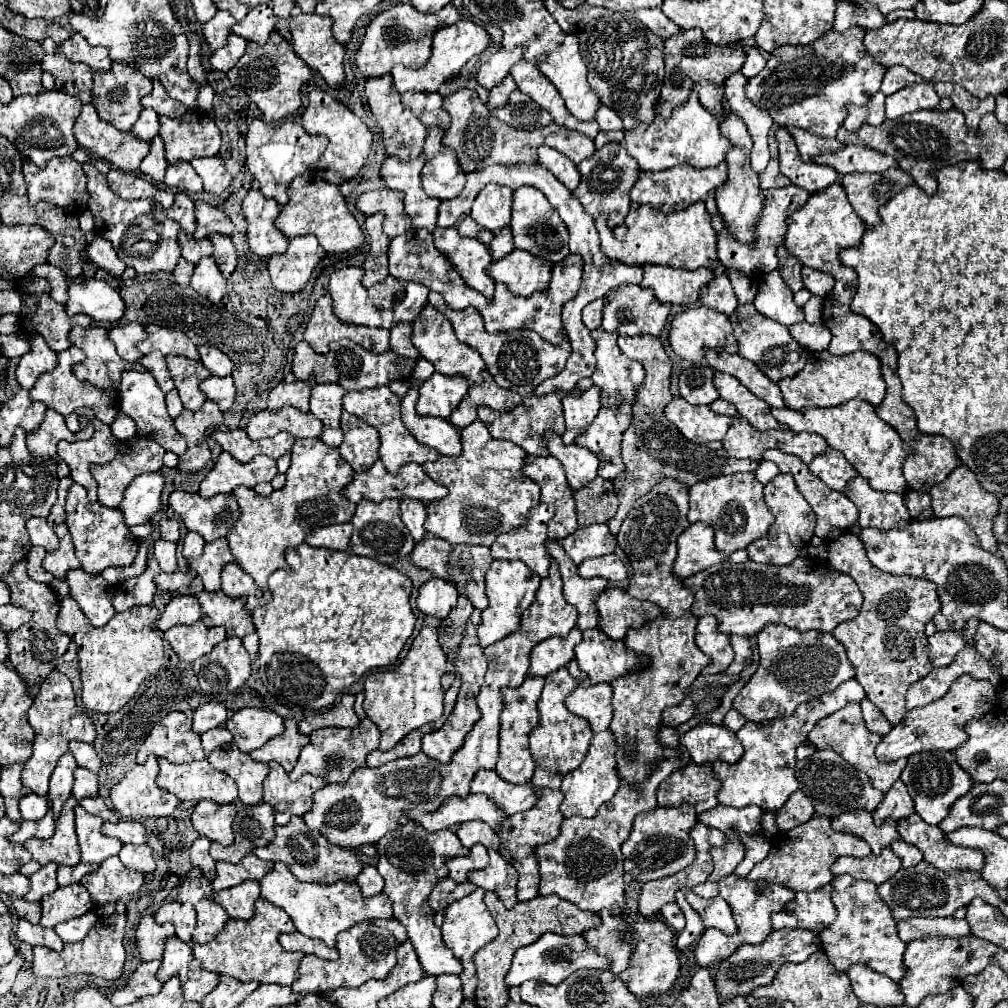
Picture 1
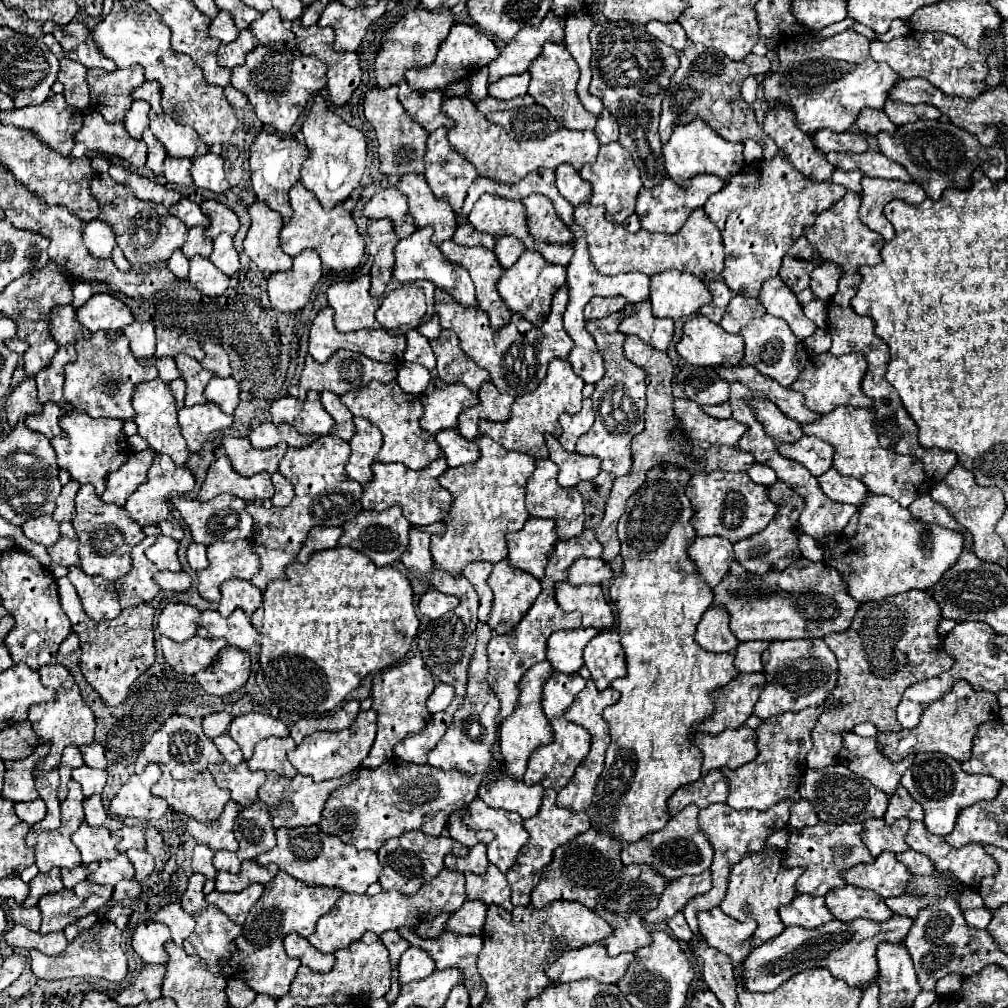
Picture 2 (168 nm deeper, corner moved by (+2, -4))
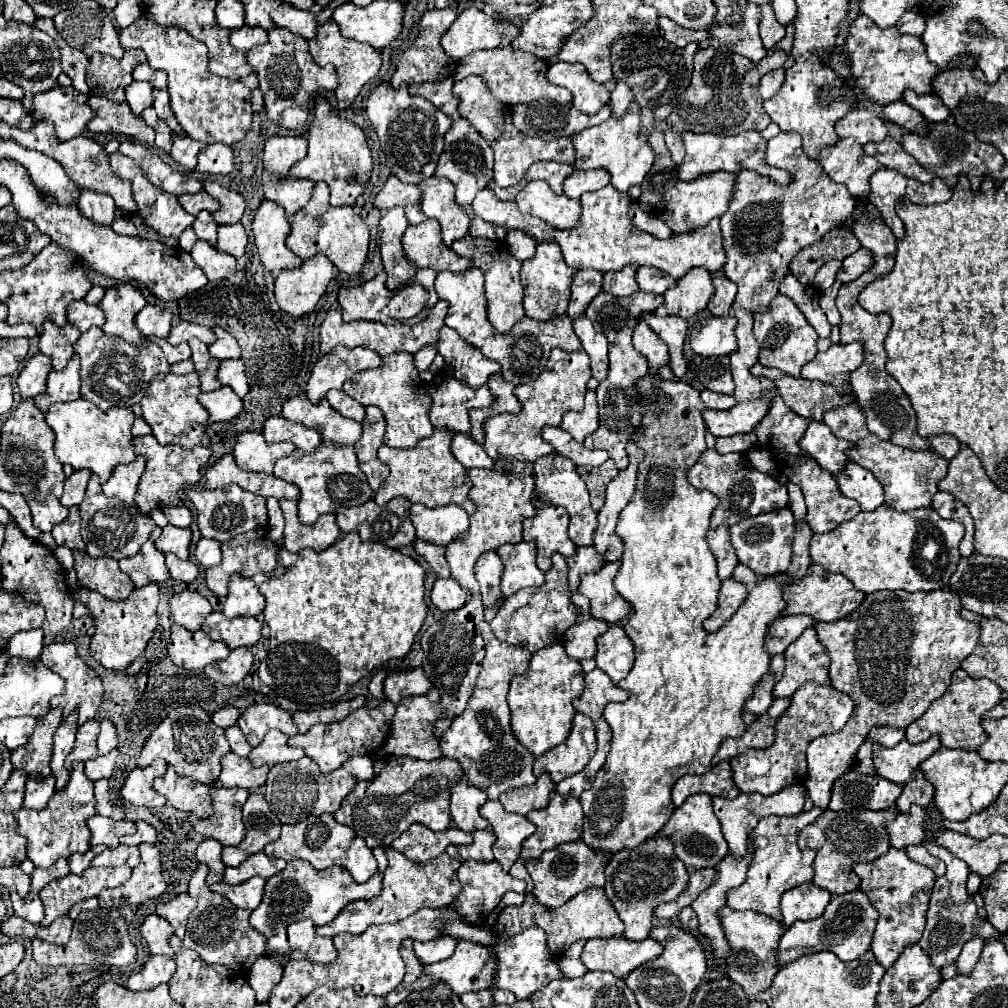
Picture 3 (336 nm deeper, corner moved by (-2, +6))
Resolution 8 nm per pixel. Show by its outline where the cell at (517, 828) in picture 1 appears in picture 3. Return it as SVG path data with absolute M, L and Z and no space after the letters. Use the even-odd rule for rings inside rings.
M552 791L550 793L550 803L546 809L540 809L540 811L532 811L526 815L534 825L536 825L536 833L532 837L528 837L522 845L522 855L520 855L520 861L514 863L514 867L510 869L510 875L514 879L522 879L527 884L526 891L531 892L534 888L534 883L528 874L526 867L526 861L530 859L538 859L544 851L548 849L554 849L562 843L568 843L568 841L576 841L580 839L582 835L582 805L576 797L564 797L560 795L558 791Z

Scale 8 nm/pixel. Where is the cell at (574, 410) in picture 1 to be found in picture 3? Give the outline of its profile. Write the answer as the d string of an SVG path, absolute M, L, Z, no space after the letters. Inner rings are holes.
M586 391L586 405L580 413L574 413L574 411L564 413L562 429L570 433L578 443L582 443L588 433L598 429L598 405L596 405L594 391Z

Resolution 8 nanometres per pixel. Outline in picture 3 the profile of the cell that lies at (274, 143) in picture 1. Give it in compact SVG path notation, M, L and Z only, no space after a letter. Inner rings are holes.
M272 135L266 145L264 145L264 155L262 155L262 163L264 163L264 173L262 173L262 185L264 185L264 195L270 201L276 201L278 205L282 205L286 209L286 215L292 217L298 209L302 209L312 193L312 185L314 183L286 183L286 175L290 171L290 167L300 161L306 153L306 139L304 137L282 137L282 135Z

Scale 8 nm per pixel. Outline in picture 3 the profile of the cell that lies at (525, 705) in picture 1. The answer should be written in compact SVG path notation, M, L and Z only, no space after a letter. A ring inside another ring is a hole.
M552 645L548 649L534 653L530 657L526 673L516 675L512 679L508 693L508 705L512 711L512 719L510 719L512 733L516 741L522 743L536 757L560 745L568 737L574 717L572 699L578 697L584 689L582 677L584 673L580 663L570 659L564 653L562 645Z

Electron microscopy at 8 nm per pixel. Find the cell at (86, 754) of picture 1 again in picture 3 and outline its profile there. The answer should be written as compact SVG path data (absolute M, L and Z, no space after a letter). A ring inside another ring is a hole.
M100 721L100 733L98 733L98 755L106 755L112 749L116 749L118 739L116 739L116 729L110 721Z

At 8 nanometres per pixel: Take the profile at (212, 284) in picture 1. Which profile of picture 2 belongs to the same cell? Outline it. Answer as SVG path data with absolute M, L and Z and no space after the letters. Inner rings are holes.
M196 255L190 261L190 285L196 287L200 293L208 295L208 297L218 297L228 289L228 281L230 277L224 275L218 267L214 267L214 263L206 257Z

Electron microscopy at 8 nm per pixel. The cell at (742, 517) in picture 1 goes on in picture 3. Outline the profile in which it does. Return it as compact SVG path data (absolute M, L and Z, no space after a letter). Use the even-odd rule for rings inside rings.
M706 449L700 457L700 461L688 471L688 481L698 487L698 489L708 489L710 493L714 493L720 503L718 507L712 511L712 519L710 519L710 527L732 527L748 517L766 513L766 511L774 511L780 507L788 505L788 491L782 483L774 481L774 477L770 477L768 473L760 473L756 469L752 469L752 465L748 465L746 455L722 455L716 449Z

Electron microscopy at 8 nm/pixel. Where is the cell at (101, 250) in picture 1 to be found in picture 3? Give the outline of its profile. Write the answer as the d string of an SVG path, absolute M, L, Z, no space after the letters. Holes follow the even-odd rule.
M82 191L78 199L78 209L82 217L92 221L94 225L112 225L116 217L116 205L112 197L100 195L94 191Z

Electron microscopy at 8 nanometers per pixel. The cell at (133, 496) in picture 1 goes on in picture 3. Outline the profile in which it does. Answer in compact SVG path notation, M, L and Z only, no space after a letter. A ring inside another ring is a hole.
M152 435L134 437L136 453L146 453L146 469L140 477L138 491L136 491L136 507L140 513L148 515L152 509L174 507L180 503L180 493L192 485L196 485L202 477L202 469L210 457L208 447L196 447L192 451L186 449L164 449Z

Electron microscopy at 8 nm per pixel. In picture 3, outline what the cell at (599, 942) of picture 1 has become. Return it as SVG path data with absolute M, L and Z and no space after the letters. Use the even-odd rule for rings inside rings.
M648 839L634 849L618 851L608 867L606 867L606 885L604 893L618 917L626 925L624 939L642 941L648 937L652 929L652 911L656 905L676 899L688 883L688 871L680 859L676 859L672 851L672 843L668 839Z

